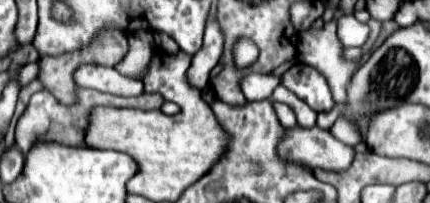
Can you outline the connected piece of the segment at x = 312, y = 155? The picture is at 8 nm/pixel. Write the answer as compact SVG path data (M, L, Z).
M319 127L287 129L279 145L281 157L301 163L309 169L321 167L329 171L345 171L355 157L355 149L337 141L329 131Z

